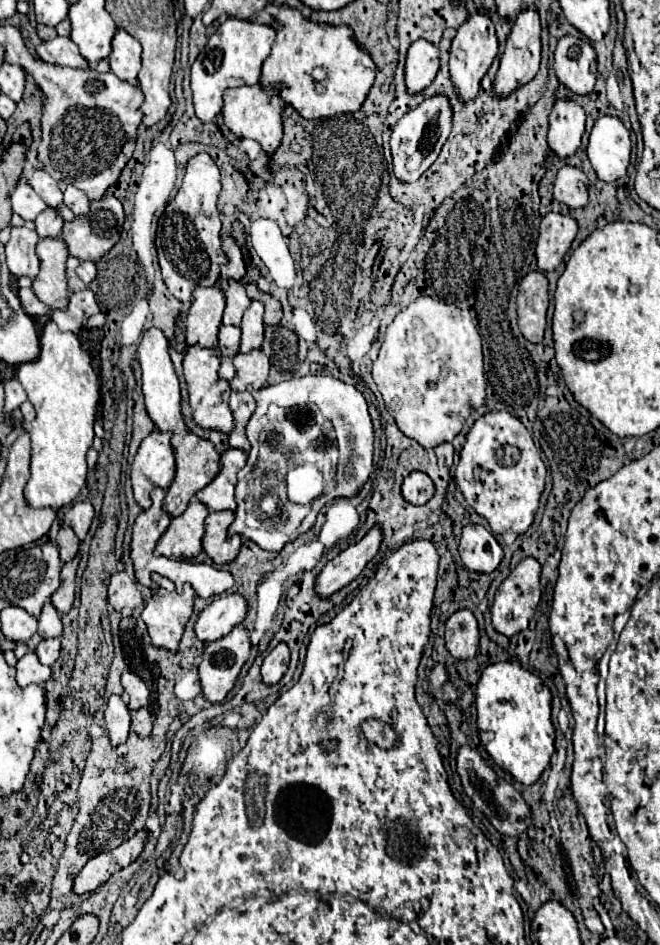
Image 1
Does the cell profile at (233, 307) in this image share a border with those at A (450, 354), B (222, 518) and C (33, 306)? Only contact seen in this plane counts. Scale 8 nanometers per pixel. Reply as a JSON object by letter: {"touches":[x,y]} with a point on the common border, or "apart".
{"A":"apart","B":"apart","C":"apart"}

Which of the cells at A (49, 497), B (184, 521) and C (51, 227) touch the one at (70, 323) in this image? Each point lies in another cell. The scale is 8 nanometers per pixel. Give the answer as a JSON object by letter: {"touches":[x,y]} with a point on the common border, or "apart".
{"A":{"touches":[60,328]},"B":"apart","C":"apart"}

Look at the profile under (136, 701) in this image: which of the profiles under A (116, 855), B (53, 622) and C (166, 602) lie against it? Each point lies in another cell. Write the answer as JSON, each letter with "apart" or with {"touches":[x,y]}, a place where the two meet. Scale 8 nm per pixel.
{"A":"apart","B":"apart","C":"apart"}

